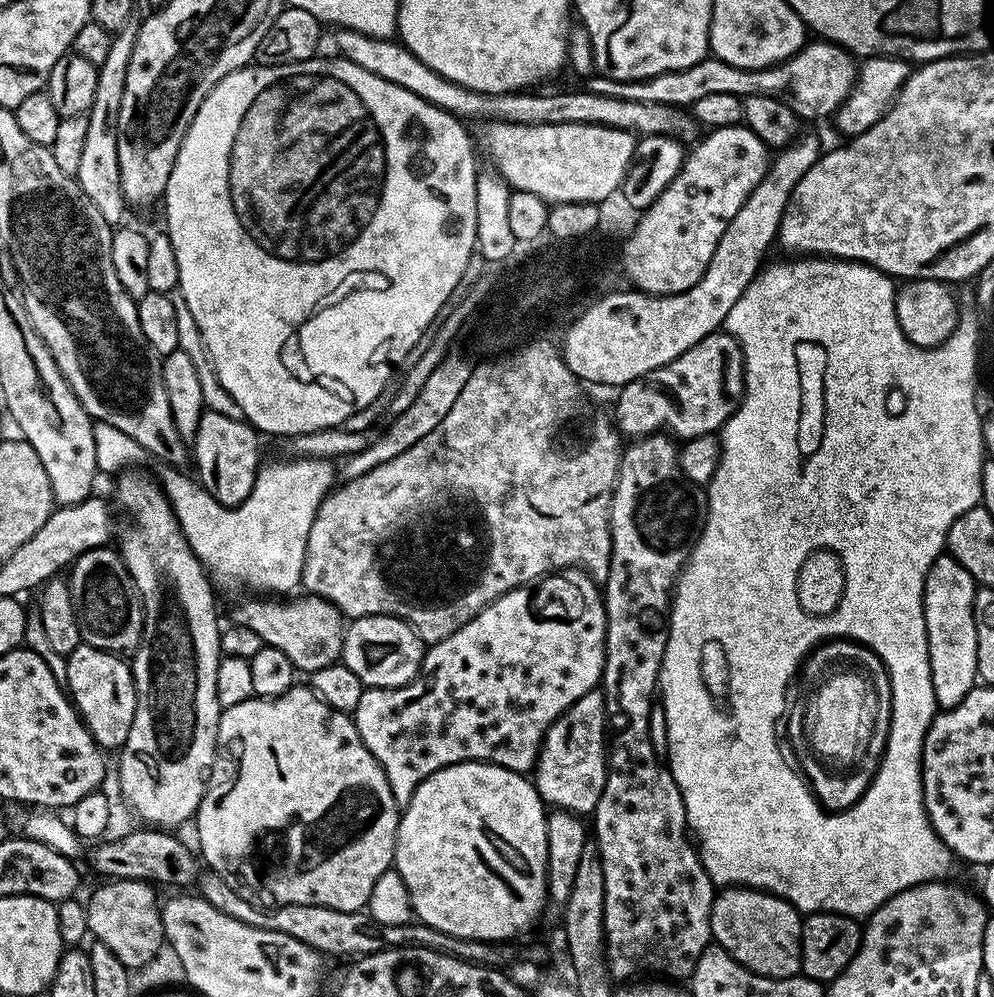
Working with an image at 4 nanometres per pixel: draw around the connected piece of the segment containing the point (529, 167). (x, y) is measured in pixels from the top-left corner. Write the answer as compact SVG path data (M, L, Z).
M510 122L481 123L478 148L488 155L495 172L512 190L538 194L550 206L562 202L600 204L607 196L621 191L624 176L636 152L637 137L626 130L590 126L589 124L559 124L522 126Z

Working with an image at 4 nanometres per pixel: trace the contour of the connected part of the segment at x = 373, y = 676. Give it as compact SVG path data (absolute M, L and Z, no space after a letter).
M363 616L344 629L342 663L364 683L365 688L401 688L420 672L426 645L406 621L396 616Z

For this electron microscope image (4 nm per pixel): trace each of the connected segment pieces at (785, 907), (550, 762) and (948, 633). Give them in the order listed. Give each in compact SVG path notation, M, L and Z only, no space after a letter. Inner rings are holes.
M725 887L712 898L712 940L737 962L760 976L781 980L800 972L800 925L802 914L790 902L757 888Z
M591 688L574 706L548 727L540 744L540 756L534 769L534 783L540 799L553 809L570 812L581 818L595 813L598 798L606 786L608 758L606 755L606 733L609 731L608 715L603 691Z
M942 554L930 566L930 570L926 574L926 582L924 583L924 617L926 618L926 634L928 635L928 653L930 654L930 674L934 682L934 694L936 695L937 709L943 710L945 708L953 708L958 706L958 702L962 702L962 698L966 698L966 694L970 694L970 690L977 687L978 677L976 671L978 670L978 634L974 634L974 594L976 593L978 585L972 579L972 575L967 572L964 567L953 557L947 554Z

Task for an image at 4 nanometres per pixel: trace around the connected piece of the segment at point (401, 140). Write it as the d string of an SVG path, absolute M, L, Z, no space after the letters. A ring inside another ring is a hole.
M313 58L293 64L253 63L249 67L239 68L226 74L226 78L222 78L222 82L218 82L214 86L214 90L210 90L210 94L204 99L202 106L198 106L198 110L186 130L174 166L170 170L170 178L166 182L166 190L162 197L164 216L168 219L166 233L173 244L174 256L177 258L178 278L180 280L178 286L182 290L182 298L186 298L186 306L190 306L190 314L194 314L194 322L202 334L202 342L208 351L209 358L212 359L212 365L218 374L218 382L222 382L222 386L226 386L226 394L230 394L230 398L234 398L234 402L238 402L238 406L242 406L244 420L251 424L257 433L269 432L272 436L286 436L285 438L322 431L324 428L339 428L346 422L346 418L350 418L356 411L360 411L363 407L374 402L374 398L382 393L382 386L385 386L396 364L406 358L407 351L418 342L418 338L422 337L422 332L430 325L443 304L453 299L452 292L458 286L467 262L477 251L475 186L478 152L474 147L473 137L471 140L467 130L460 125L463 123L457 117L451 116L446 110L418 98L418 94L414 94L394 82L386 82L386 78L378 78L378 74L370 74L370 70L362 70L362 66L354 66L354 62L343 58L320 59Z

